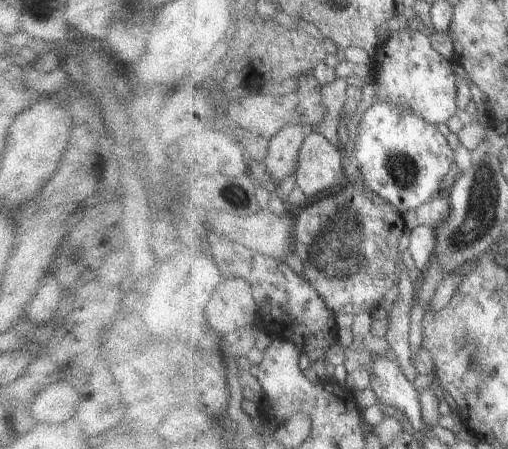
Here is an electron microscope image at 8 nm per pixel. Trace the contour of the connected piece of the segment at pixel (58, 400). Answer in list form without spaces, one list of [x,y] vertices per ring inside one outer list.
[[[61,378],[54,383],[43,387],[33,401],[33,417],[35,421],[43,423],[63,423],[75,415],[79,407],[77,391]]]

